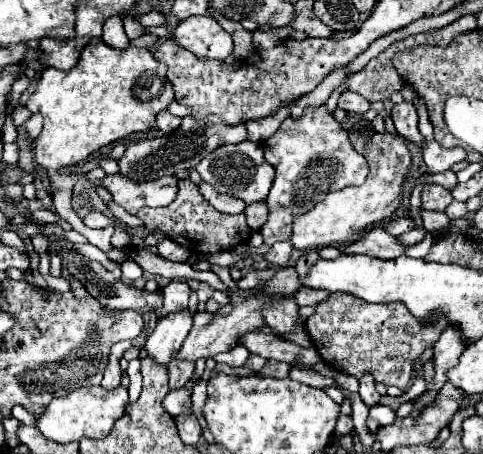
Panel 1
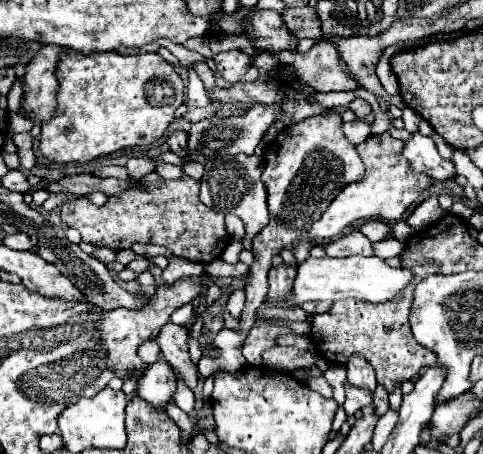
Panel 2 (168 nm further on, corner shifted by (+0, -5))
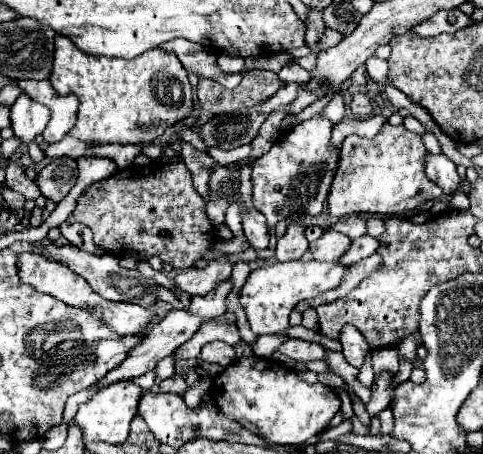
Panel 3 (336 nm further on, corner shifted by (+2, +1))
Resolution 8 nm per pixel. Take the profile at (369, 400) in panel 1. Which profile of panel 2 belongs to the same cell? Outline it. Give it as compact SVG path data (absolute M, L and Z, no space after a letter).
M352 355L346 363L346 371L348 371L348 383L374 391L376 389L376 375L374 369L368 361L364 361L364 357L360 355Z

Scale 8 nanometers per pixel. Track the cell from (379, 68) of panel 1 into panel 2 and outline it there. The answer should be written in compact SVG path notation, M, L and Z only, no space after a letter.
M406 107L404 109L404 115L402 115L402 121L404 121L404 129L408 133L414 133L414 131L418 131L418 125L420 125L422 117L416 111L412 111L410 107Z

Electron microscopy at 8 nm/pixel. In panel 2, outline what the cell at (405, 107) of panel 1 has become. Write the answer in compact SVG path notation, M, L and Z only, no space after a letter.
M414 133L404 147L404 157L410 161L414 171L424 173L436 181L446 181L456 177L456 167L450 159L444 159L434 141L420 133Z

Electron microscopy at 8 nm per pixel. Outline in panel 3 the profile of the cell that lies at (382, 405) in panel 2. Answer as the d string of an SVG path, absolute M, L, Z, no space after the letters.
M384 347L372 351L372 367L376 375L382 375L382 371L398 373L398 349L396 347Z

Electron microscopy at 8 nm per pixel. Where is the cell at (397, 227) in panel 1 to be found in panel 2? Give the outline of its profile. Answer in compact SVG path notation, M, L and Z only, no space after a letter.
M368 221L368 223L362 223L358 227L358 231L362 235L366 235L370 241L382 241L386 237L390 237L390 231L388 231L388 225L386 223L380 223L380 221Z

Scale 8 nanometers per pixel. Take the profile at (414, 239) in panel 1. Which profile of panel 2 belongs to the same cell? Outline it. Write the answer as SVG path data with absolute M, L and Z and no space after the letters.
M384 239L384 241L378 241L378 243L372 243L372 251L376 257L380 259L388 259L388 257L396 257L400 251L404 249L404 243L396 241L396 239Z

